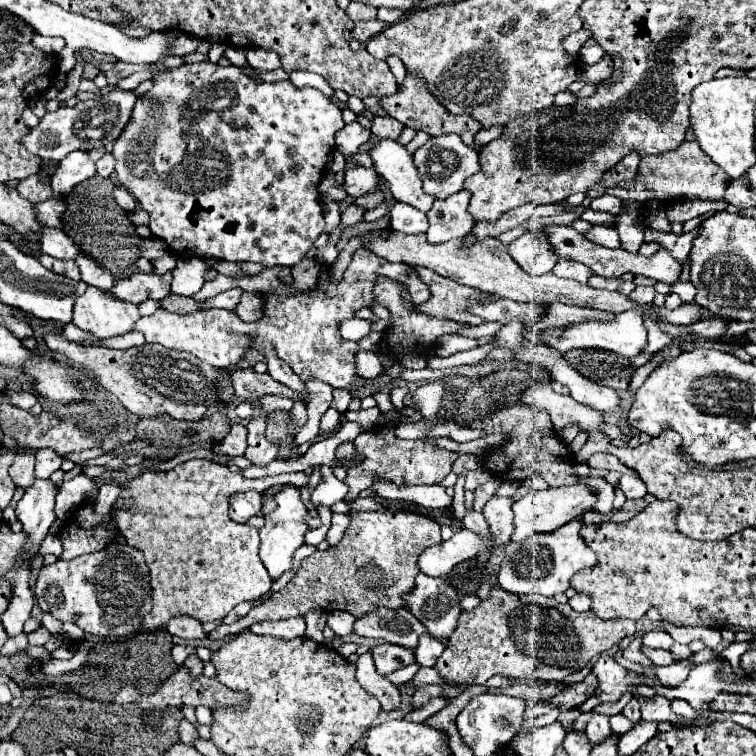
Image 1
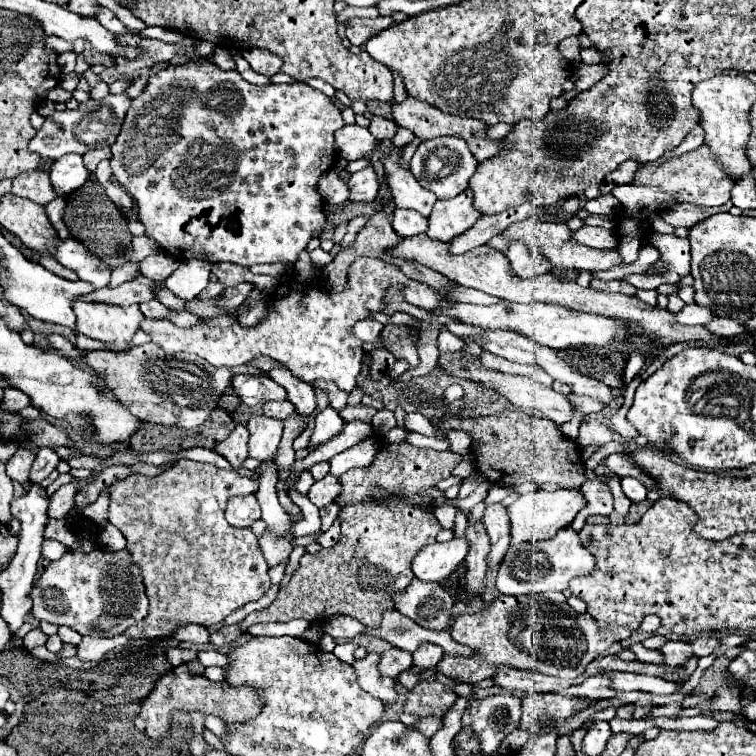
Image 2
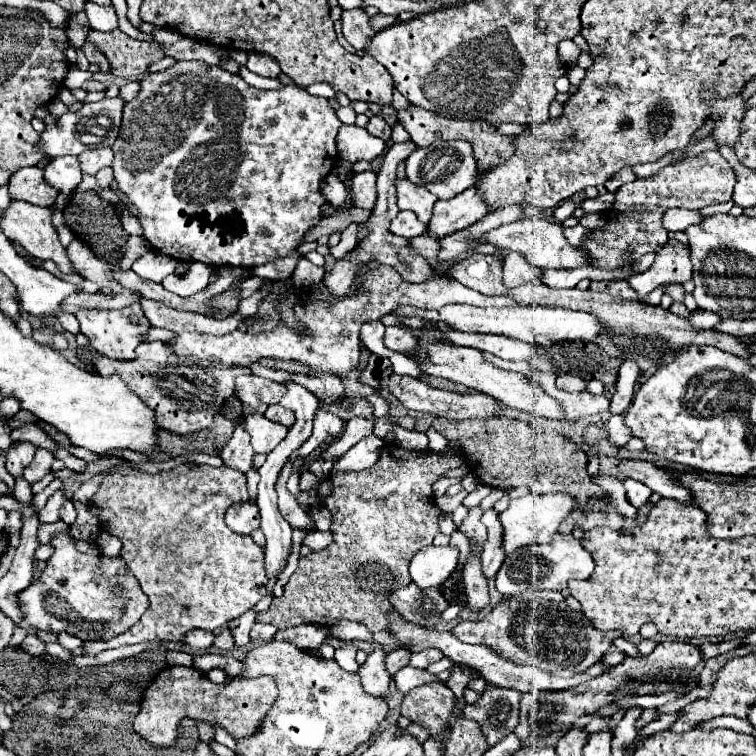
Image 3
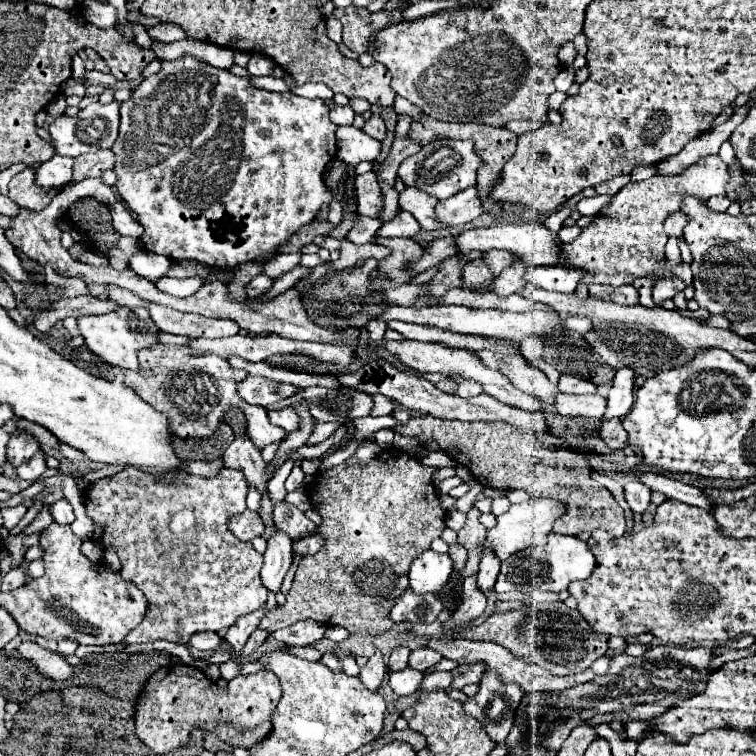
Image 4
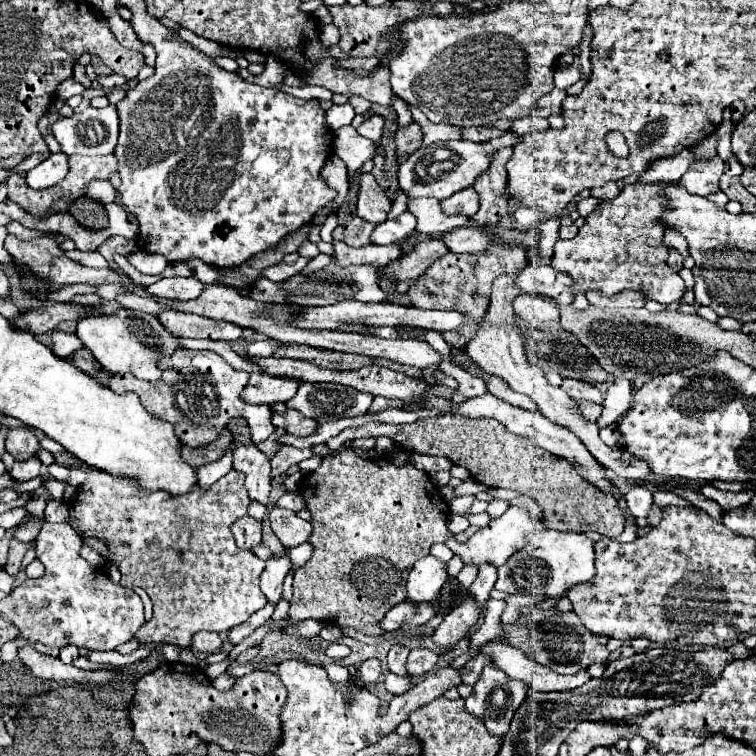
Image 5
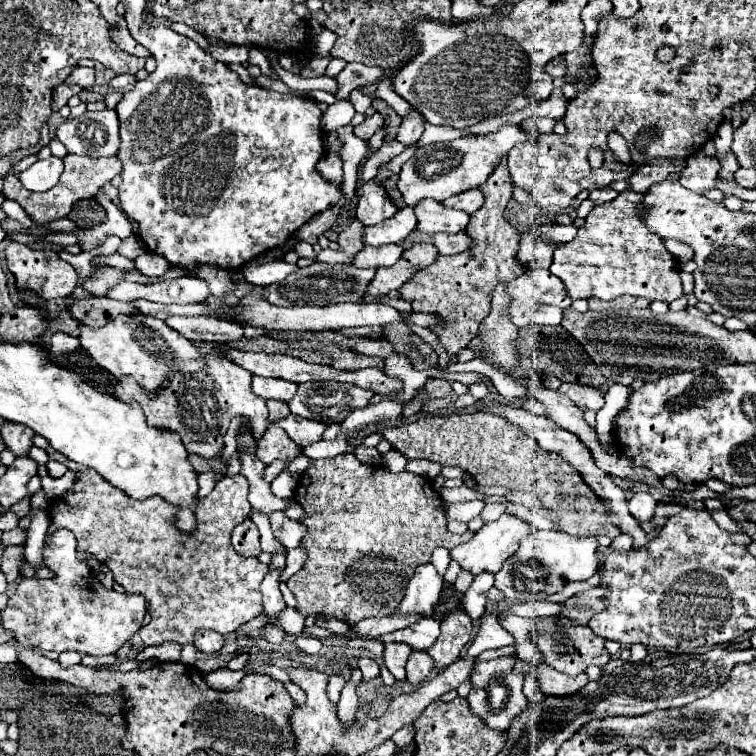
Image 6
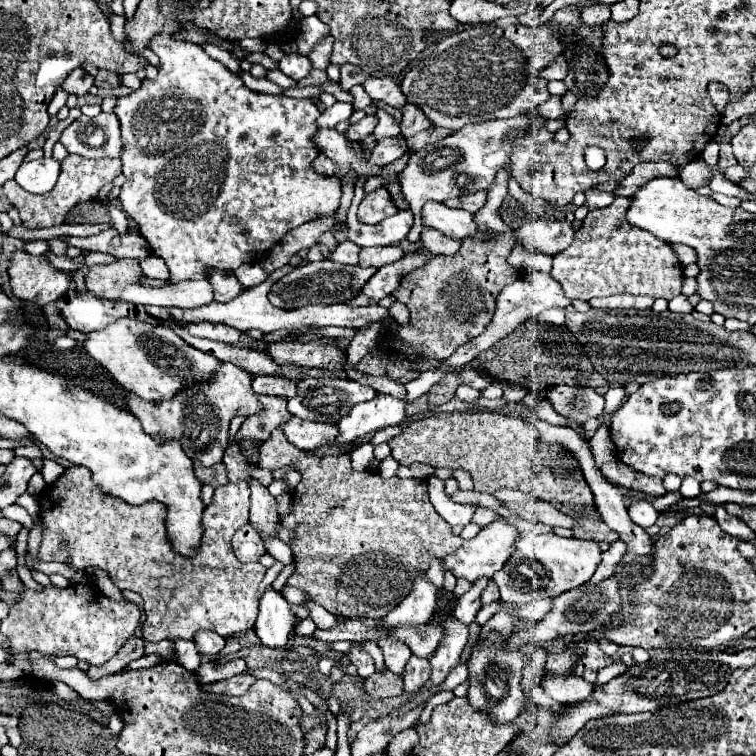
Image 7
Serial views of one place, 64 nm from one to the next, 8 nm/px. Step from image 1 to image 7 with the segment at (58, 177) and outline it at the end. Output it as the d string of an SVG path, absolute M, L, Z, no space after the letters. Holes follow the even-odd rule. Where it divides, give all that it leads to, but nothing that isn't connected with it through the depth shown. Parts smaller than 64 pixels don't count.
M40 158L22 162L14 180L30 194L46 194L54 188L60 174L60 162L56 158Z

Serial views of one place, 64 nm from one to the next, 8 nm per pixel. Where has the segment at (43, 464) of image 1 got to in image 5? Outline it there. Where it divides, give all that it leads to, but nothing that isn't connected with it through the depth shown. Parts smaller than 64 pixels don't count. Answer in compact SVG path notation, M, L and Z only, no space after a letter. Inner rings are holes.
M34 456L34 458L28 458L28 460L22 460L22 462L14 462L14 466L8 470L10 478L16 480L16 482L26 482L34 476L40 474L40 460Z

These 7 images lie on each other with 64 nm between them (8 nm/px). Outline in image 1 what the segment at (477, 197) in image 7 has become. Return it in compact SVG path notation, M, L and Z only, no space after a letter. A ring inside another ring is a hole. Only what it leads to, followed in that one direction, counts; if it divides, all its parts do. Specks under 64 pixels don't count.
M462 190L446 200L434 202L428 212L428 242L448 242L450 238L466 236L472 230L474 218L468 212L468 200L470 192Z

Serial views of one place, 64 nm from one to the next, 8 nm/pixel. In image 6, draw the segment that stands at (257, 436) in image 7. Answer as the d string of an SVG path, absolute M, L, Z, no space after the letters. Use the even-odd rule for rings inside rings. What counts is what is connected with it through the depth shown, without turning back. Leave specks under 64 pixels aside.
M266 400L266 406L268 406L268 410L270 410L270 414L268 414L268 424L274 424L276 420L286 418L286 416L290 414L288 404L282 402L282 400Z

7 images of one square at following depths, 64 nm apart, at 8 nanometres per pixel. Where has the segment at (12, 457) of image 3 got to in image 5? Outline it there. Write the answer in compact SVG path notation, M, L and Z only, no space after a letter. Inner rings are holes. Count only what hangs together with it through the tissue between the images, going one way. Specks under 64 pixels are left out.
M10 428L6 436L6 452L14 456L14 460L26 460L36 454L40 448L36 434L30 428Z

